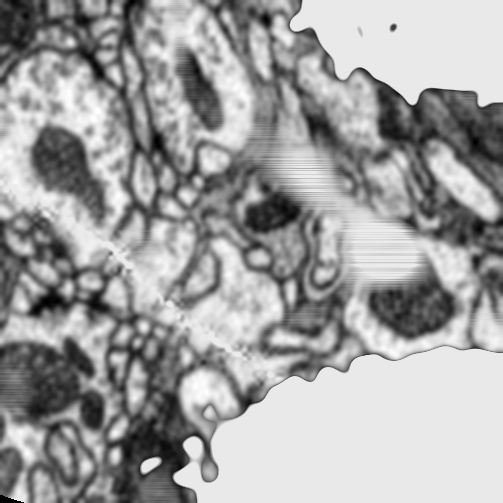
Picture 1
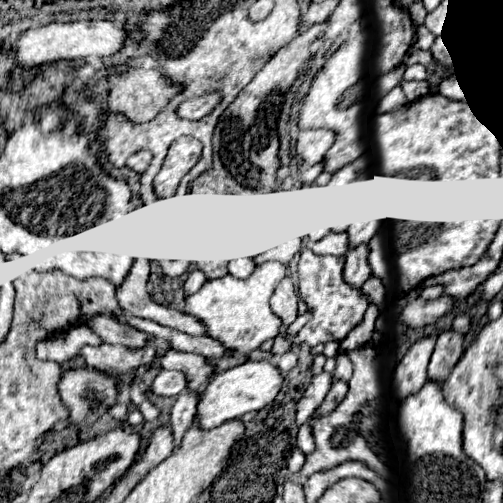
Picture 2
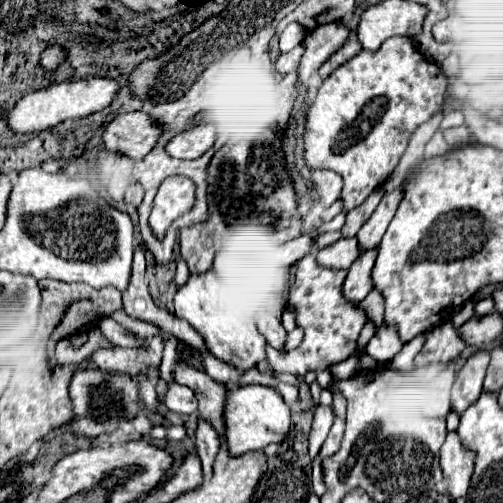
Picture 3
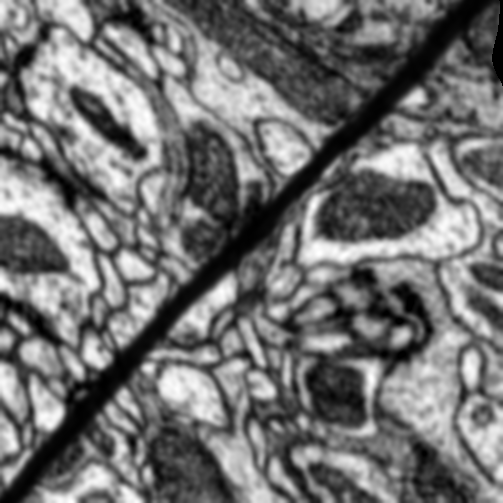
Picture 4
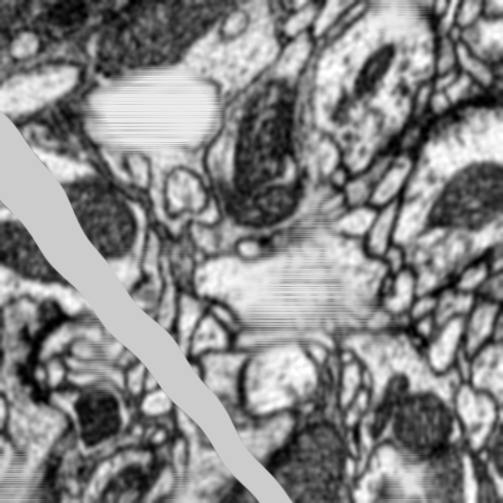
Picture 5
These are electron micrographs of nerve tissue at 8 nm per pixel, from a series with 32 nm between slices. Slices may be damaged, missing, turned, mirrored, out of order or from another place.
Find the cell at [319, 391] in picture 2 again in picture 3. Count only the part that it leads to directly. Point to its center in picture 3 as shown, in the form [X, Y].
[322, 418]

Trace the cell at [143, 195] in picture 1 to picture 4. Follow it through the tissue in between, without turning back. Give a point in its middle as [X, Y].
[104, 238]

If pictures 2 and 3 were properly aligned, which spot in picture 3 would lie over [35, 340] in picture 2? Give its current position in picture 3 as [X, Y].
[58, 343]

